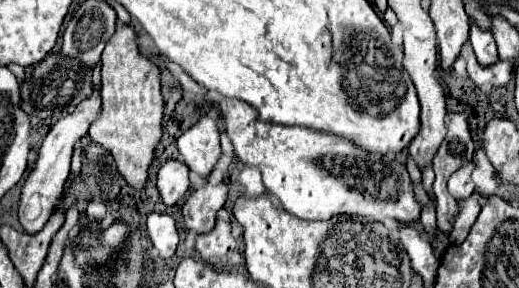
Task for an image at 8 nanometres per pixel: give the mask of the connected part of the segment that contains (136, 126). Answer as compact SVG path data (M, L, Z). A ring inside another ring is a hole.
M130 25L118 27L102 53L102 105L102 115L90 125L88 137L108 149L128 185L142 191L148 183L148 169L162 139L164 101L160 95L158 67L140 55L136 29Z

